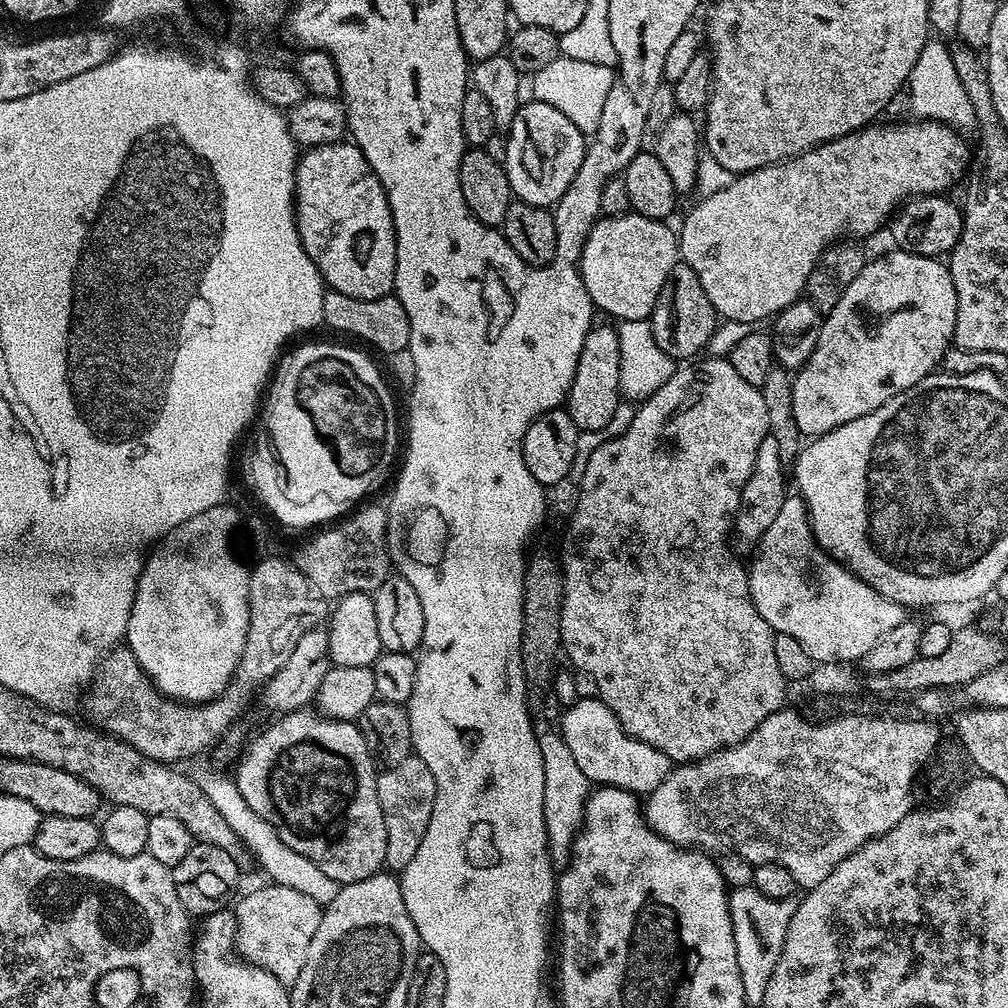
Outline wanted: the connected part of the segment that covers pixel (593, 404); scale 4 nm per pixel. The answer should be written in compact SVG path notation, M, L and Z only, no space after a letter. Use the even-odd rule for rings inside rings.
M593 326L586 334L578 366L572 369L572 385L568 391L566 410L581 432L601 431L614 418L615 410L622 402L620 390L620 343L616 328Z

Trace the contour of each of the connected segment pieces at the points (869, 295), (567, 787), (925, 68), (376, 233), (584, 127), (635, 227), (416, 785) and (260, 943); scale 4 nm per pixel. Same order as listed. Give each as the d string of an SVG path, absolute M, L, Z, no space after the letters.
M891 250L885 256L880 256L877 260L869 259L864 265L862 274L846 286L846 294L838 298L838 306L834 306L824 316L824 324L818 334L818 346L814 346L814 354L795 373L792 381L792 393L794 394L794 422L798 422L798 430L801 437L815 438L842 426L846 422L854 422L854 418L862 418L862 414L870 414L878 410L890 398L894 398L899 392L910 390L922 378L933 375L937 371L938 365L943 361L944 351L953 343L954 322L956 321L956 291L952 276L948 272L947 263L931 256L919 256L913 252L901 252Z
M559 731L540 732L538 739L542 750L542 770L546 773L546 790L542 794L544 799L544 817L546 818L546 834L548 835L548 852L552 856L552 863L556 866L564 866L571 861L572 843L576 840L576 833L580 831L580 825L584 823L584 807L588 801L590 791L590 781L586 774L582 774L578 766L574 753L570 751L570 746L560 737Z
M929 39L928 44L918 54L918 62L914 62L914 70L910 74L906 85L908 92L908 104L912 107L912 116L922 120L936 120L939 124L949 125L957 130L965 130L972 123L975 125L976 108L960 81L960 72L948 53L944 44L939 44L939 39Z
M355 142L309 147L297 159L294 207L302 246L331 291L363 300L376 300L393 291L396 235L390 202Z
M559 56L530 76L532 82L532 100L546 102L546 106L554 106L582 133L595 134L600 121L600 104L604 101L604 93L610 90L616 81L616 72L606 66L597 66L595 62L578 62L575 58Z
M627 211L623 216L604 216L597 219L582 246L578 271L586 286L586 294L590 294L593 305L600 308L608 316L617 316L617 321L648 320L654 306L658 302L658 294L670 278L670 270L678 262L680 245L675 231L668 229L669 225L662 220L646 218L634 211Z
M413 754L406 758L406 762L398 762L398 766L384 768L376 777L376 789L378 790L378 806L382 806L382 818L386 822L384 863L393 873L399 874L406 866L410 866L410 861L414 859L418 846L422 846L422 838L426 838L426 830L430 826L430 814L434 810L434 798L436 797L434 774L430 774L430 766L426 766L422 758Z
M275 882L265 885L265 888L256 888L244 897L241 895L240 905L239 900L235 905L234 948L237 953L240 951L238 956L241 961L266 970L274 974L278 982L291 986L298 982L298 974L302 974L302 966L306 966L306 950L310 950L314 930L318 930L322 906L307 894L290 890L290 886L282 886Z

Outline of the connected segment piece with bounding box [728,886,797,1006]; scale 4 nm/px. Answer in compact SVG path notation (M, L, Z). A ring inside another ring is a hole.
M732 888L728 898L728 909L734 930L734 946L738 954L738 970L742 974L744 997L749 1006L758 1006L766 994L766 985L770 983L770 974L782 954L786 942L786 930L790 918L794 918L797 901L766 898L757 888Z

